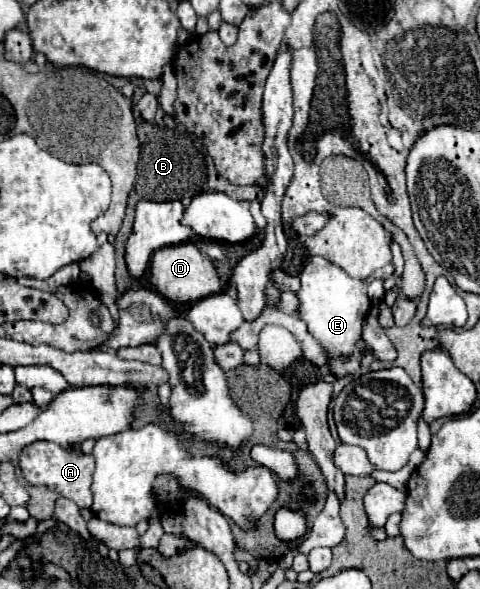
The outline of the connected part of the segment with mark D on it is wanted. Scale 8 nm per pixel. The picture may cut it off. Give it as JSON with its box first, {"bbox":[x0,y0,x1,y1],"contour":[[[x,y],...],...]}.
{"bbox":[149,241,221,304],"contour":[[[192,241],[157,250],[151,256],[149,272],[151,272],[151,284],[157,288],[157,292],[161,296],[165,296],[171,302],[181,302],[181,304],[183,302],[197,302],[205,296],[221,292],[221,280],[217,276],[213,262],[207,256],[203,256]]]}

